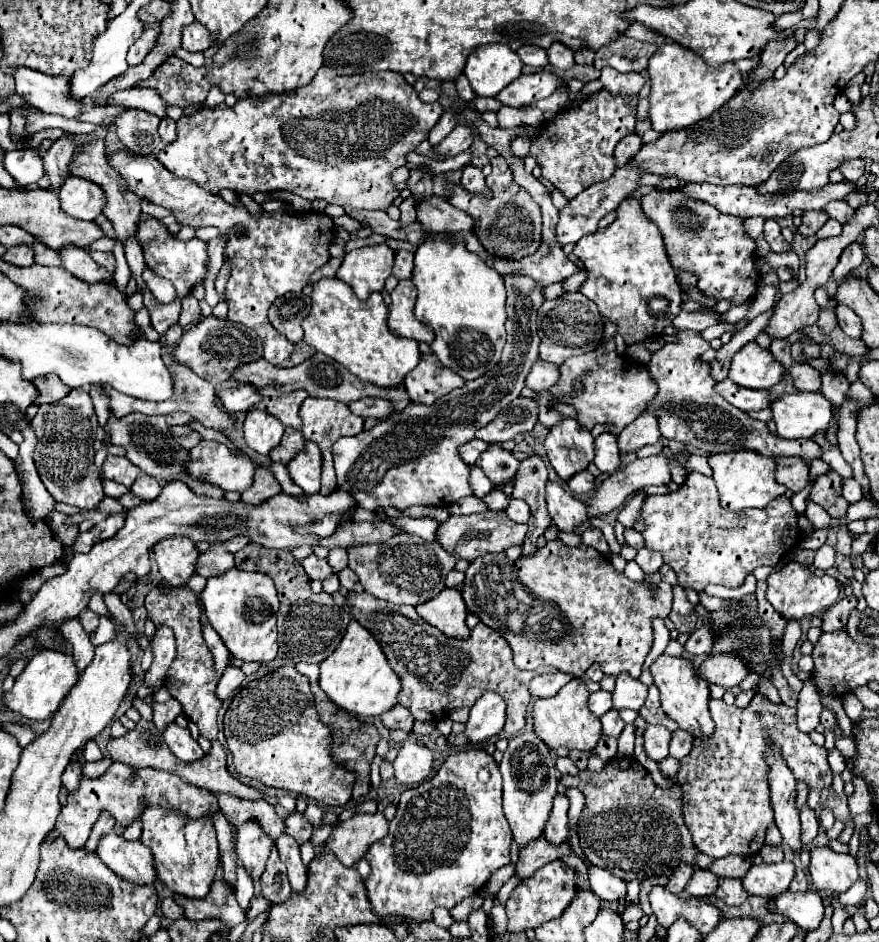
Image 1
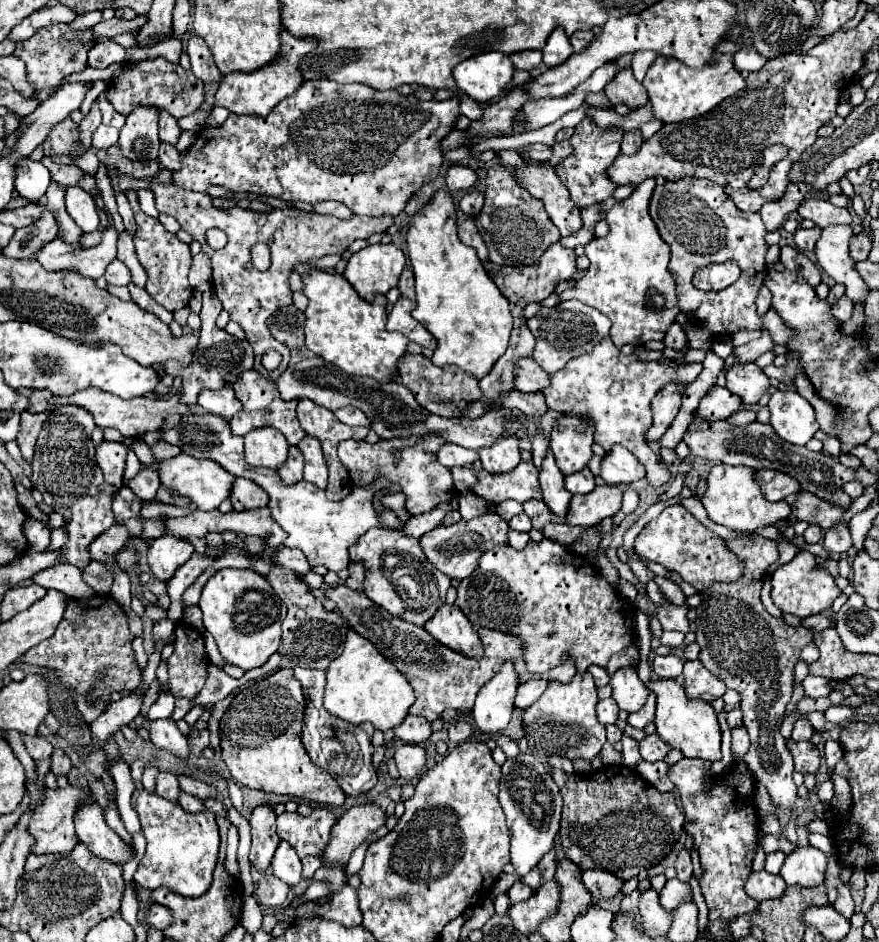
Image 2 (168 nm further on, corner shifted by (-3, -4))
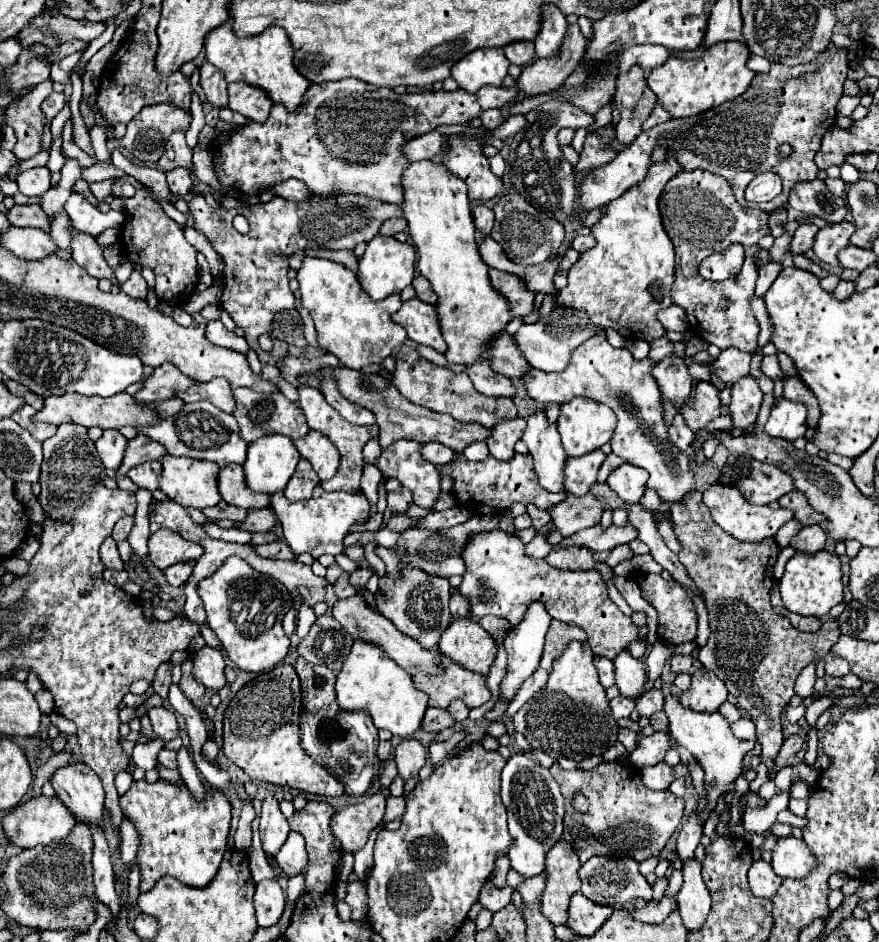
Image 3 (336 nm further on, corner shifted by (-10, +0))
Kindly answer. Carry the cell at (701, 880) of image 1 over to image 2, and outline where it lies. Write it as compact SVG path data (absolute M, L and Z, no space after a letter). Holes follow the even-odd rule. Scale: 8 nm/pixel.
M668 879L660 891L660 905L668 911L674 911L680 903L686 903L686 899L692 899L692 889L688 883L678 879Z

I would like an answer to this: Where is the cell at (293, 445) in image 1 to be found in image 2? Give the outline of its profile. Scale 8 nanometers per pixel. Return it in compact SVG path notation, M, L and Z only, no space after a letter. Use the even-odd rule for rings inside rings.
M290 447L288 461L284 463L284 467L278 469L278 475L280 475L284 485L294 485L294 483L302 481L304 457L302 457L302 451L298 451L298 447Z

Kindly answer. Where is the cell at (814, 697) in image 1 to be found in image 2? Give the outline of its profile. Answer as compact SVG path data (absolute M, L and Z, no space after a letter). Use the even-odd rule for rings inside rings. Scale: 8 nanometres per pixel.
M798 719L796 723L794 723L794 729L792 729L792 739L794 741L810 741L810 737L814 735L814 727L808 723L808 719Z

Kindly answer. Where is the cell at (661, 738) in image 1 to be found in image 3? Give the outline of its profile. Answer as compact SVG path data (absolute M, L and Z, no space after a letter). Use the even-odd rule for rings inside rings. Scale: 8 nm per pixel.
M655 731L651 737L643 737L637 743L637 749L629 753L629 763L635 765L637 769L647 765L657 765L659 761L663 761L669 747L671 747L669 735Z

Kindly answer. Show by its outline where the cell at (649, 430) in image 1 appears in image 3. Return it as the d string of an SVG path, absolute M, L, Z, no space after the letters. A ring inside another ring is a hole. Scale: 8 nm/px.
M669 355L659 361L653 369L653 377L657 379L663 399L669 401L673 407L681 407L681 403L689 399L691 375L687 371L685 361L677 355Z

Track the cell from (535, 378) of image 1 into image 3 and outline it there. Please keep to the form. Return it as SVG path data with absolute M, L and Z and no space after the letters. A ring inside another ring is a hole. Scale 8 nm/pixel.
M501 333L497 335L497 339L493 339L491 345L493 347L489 351L489 361L493 363L493 369L503 377L523 379L525 371L529 371L531 367L521 355L521 349L517 347L515 339L509 333Z

